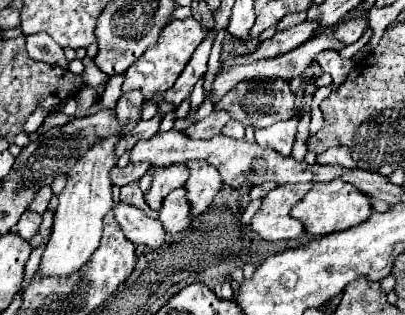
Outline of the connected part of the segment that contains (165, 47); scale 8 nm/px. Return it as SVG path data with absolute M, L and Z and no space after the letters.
M185 18L185 20L173 20L159 36L159 44L155 48L149 48L133 66L129 66L127 70L127 78L123 82L123 92L141 88L143 96L149 100L155 92L163 92L169 90L169 86L173 86L173 82L179 78L179 74L185 68L185 62L189 62L193 50L197 48L197 44L203 40L205 32L201 28L201 22L195 18Z

